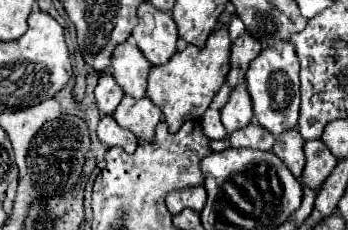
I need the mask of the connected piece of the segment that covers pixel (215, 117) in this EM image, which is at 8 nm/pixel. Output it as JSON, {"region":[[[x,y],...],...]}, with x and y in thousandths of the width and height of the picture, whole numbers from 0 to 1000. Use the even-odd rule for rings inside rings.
{"region":[[[598,478],[580,504],[575,539],[580,539],[580,574],[586,574],[592,600],[603,600],[603,609],[644,609],[649,600],[649,565],[632,530],[632,487],[626,478]]]}

